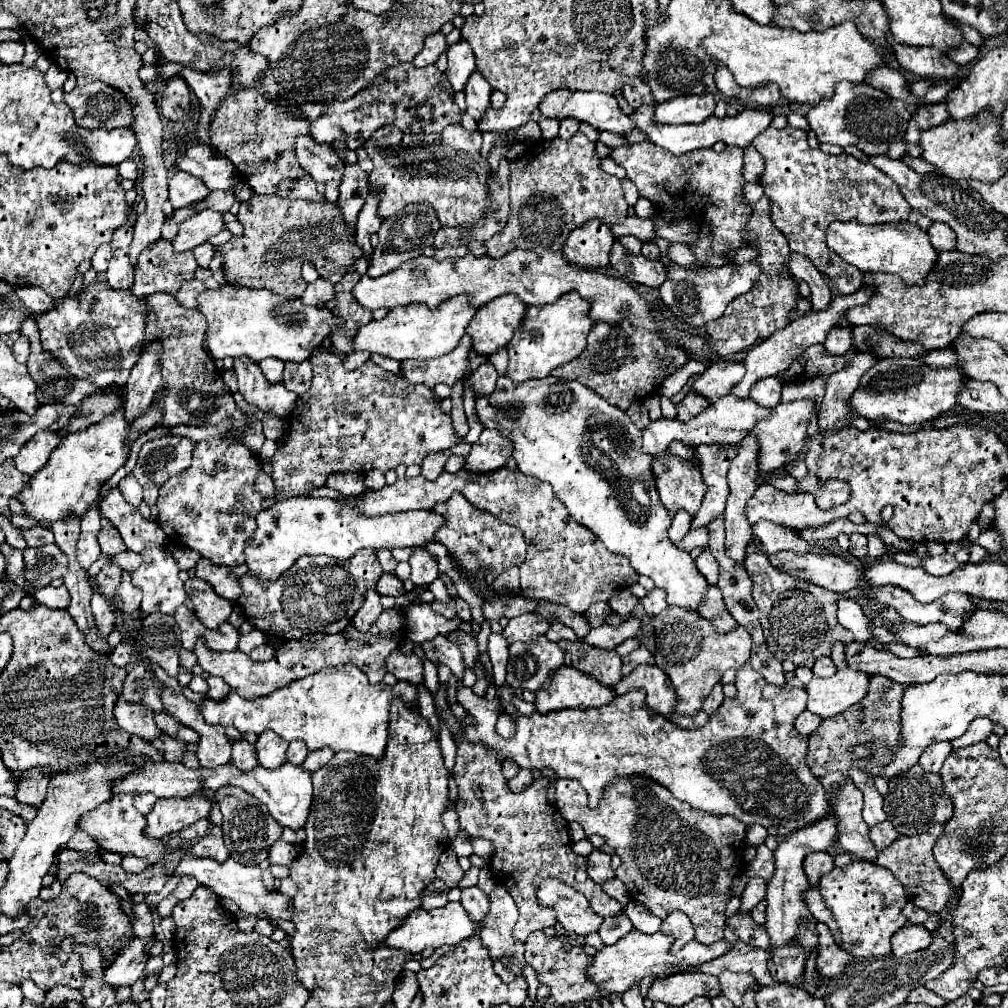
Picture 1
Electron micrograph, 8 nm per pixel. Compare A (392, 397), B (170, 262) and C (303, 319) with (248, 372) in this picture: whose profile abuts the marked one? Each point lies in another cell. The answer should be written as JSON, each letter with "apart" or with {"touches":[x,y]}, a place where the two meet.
{"A":{"touches":[293,407]},"B":"apart","C":{"touches":[247,357]}}

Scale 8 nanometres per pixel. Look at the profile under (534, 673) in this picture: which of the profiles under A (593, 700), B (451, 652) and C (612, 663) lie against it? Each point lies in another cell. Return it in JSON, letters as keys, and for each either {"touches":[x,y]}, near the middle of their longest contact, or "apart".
{"A":{"touches":[550,680]},"B":"apart","C":{"touches":[560,648]}}

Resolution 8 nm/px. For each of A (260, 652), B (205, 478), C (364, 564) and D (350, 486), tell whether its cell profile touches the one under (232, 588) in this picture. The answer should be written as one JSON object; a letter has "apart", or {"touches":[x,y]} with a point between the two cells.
{"A":"apart","B":{"touches":[214,563]},"C":{"touches":[240,590]},"D":"apart"}

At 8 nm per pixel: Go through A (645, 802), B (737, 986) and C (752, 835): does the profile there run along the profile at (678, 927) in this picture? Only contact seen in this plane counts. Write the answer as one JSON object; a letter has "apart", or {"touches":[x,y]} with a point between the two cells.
{"A":{"touches":[686,916]},"B":"apart","C":"apart"}

